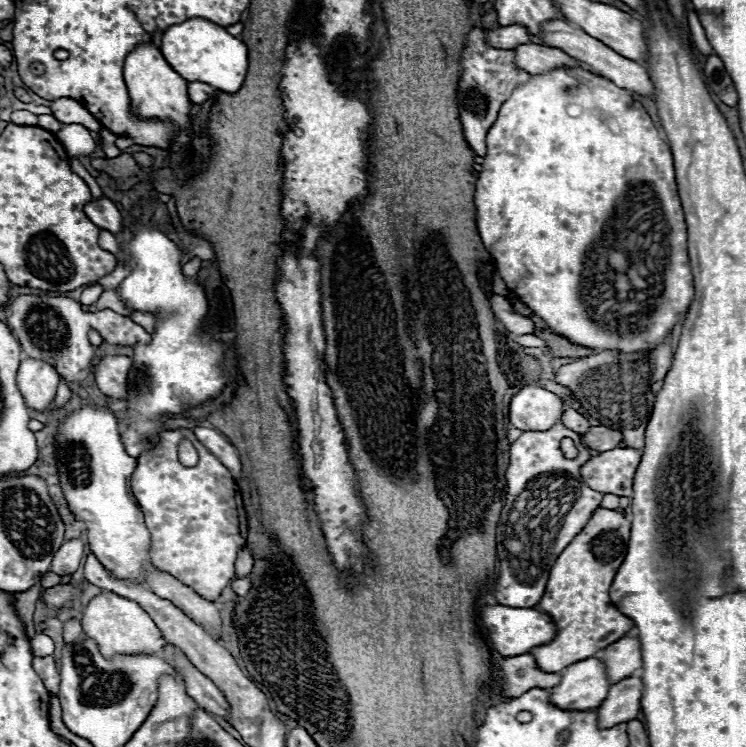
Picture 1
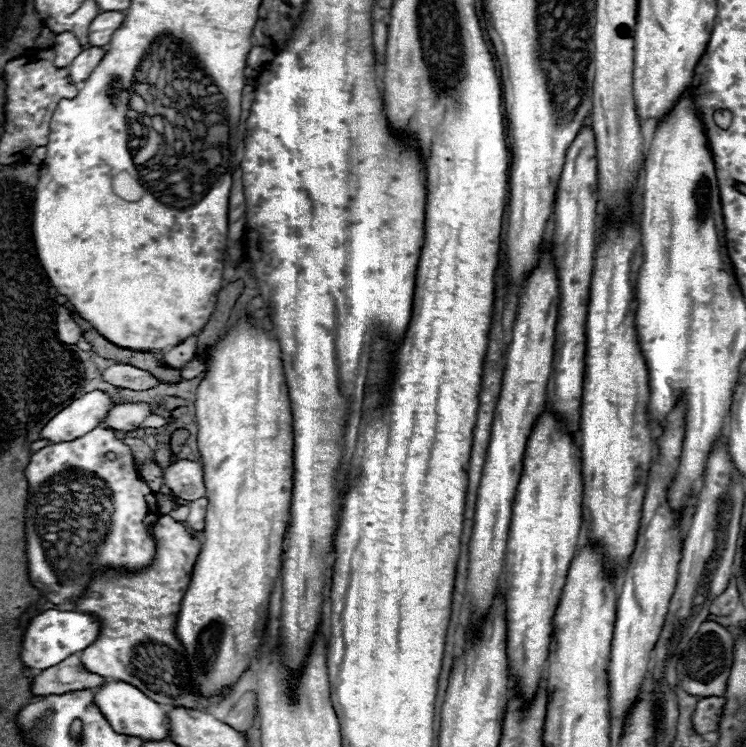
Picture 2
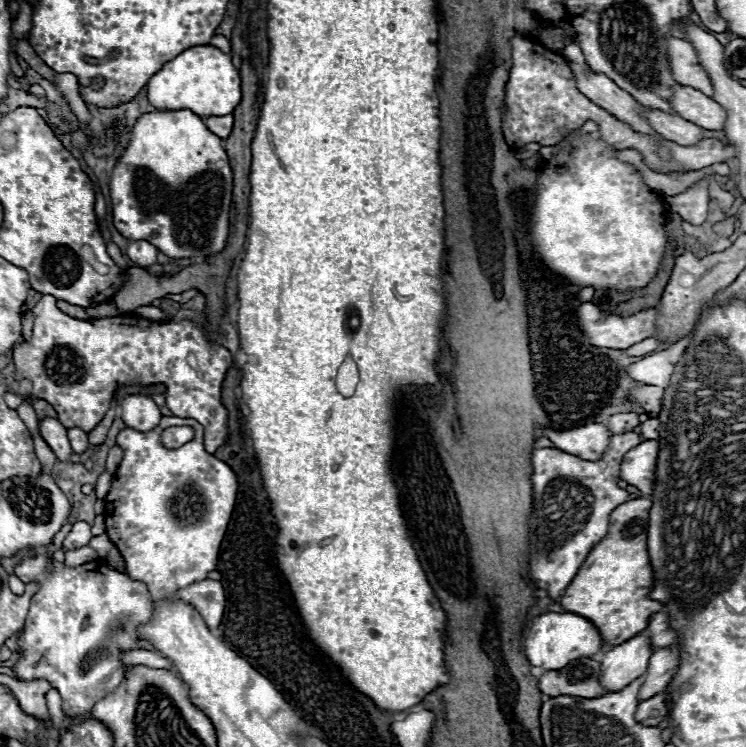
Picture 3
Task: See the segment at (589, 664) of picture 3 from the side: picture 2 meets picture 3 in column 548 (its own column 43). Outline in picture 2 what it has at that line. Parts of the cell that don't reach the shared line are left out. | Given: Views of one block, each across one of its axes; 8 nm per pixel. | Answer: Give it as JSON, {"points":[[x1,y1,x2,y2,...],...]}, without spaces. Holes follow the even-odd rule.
{"points":[[72,654,66,660,62,660,60,664,46,668,38,676,34,676,30,692,36,696,64,694,64,692,72,692,72,690,96,688,102,682,106,682,106,678,102,678,100,674,88,672,82,666,82,662,78,660,78,656]]}

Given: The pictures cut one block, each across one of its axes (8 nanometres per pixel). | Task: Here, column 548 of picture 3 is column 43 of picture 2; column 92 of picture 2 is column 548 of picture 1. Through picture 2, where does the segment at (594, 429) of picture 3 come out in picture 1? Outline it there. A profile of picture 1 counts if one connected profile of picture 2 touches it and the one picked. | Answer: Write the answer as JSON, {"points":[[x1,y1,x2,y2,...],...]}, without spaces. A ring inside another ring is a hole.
{"points":[[522,386,510,400,510,424,520,430,548,430,564,412,562,400,540,388,540,386]]}

